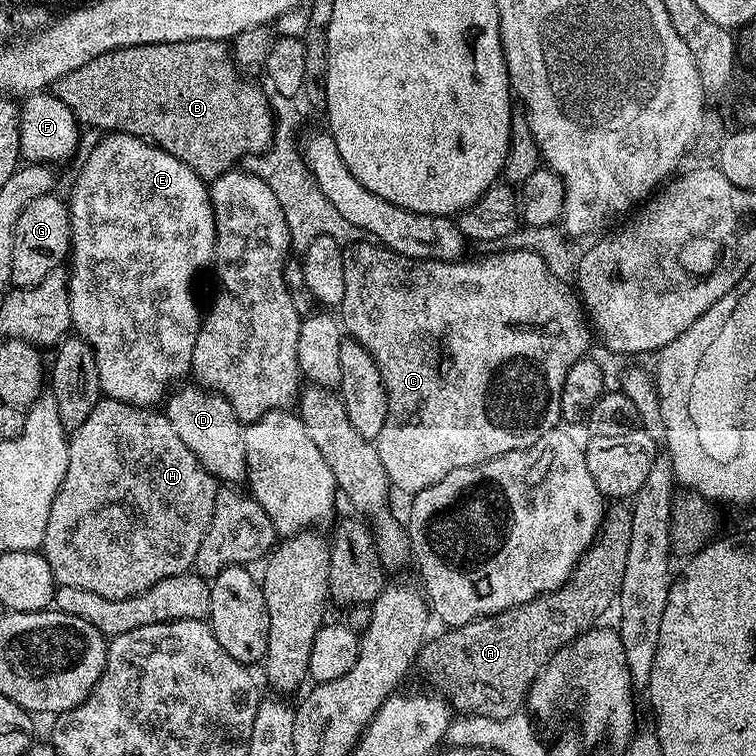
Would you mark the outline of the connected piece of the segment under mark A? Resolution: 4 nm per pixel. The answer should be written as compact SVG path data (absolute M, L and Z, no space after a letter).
M627 503L613 504L616 505L604 513L595 544L584 553L572 576L558 590L498 614L448 628L445 636L425 643L423 659L432 663L433 670L448 687L451 707L457 713L510 718L521 711L530 686L553 653L571 645L588 629L597 627L611 608L613 611L626 573L632 514Z

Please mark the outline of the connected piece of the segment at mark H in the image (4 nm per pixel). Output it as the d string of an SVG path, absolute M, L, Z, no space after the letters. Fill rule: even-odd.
M102 398L90 410L90 415L86 417L86 422L71 433L68 441L68 465L66 474L62 478L62 486L58 486L58 494L50 506L50 518L46 518L46 534L42 551L46 562L50 562L50 570L54 574L59 586L78 586L82 590L90 590L102 598L130 598L150 590L154 582L162 582L162 578L174 578L174 574L182 574L189 571L195 565L198 558L198 550L206 538L206 530L210 530L210 522L214 518L214 506L220 493L221 485L215 476L212 476L198 462L198 458L178 438L178 433L174 431L174 426L169 422L163 411L155 407L140 408L137 404L127 404L121 400L110 400Z

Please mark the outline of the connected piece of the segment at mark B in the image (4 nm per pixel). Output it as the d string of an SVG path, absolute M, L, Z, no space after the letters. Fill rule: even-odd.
M191 40L169 44L143 44L98 54L94 62L78 66L68 76L58 78L54 95L75 114L81 125L101 128L101 133L125 132L150 140L162 150L174 154L205 182L233 171L246 156L258 156L272 146L276 117L272 115L270 96L256 84L243 80L232 49L222 40Z

